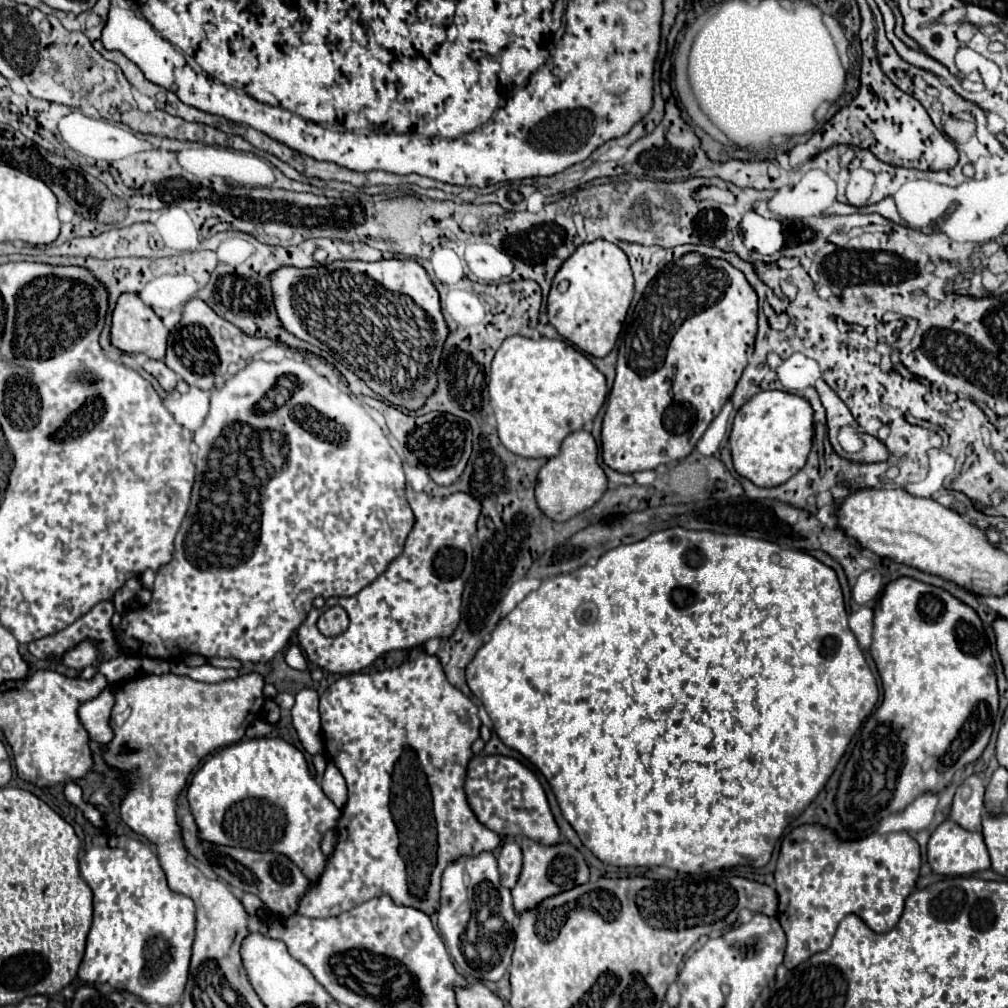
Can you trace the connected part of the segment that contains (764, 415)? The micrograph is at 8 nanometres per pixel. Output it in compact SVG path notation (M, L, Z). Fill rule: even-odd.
M761 391L735 415L729 435L735 471L759 487L775 487L793 477L807 461L813 445L813 407L807 399L787 391Z

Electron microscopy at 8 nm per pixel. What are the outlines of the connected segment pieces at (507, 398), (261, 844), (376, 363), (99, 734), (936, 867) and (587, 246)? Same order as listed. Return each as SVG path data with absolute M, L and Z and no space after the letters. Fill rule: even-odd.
M507 337L497 349L489 377L491 407L501 443L527 459L555 457L563 439L591 421L607 397L605 375L575 347L559 339Z
M281 737L249 739L219 749L193 775L187 791L187 801L191 805L201 839L217 845L243 847L259 853L283 853L303 871L311 885L319 879L327 865L327 857L321 853L319 847L321 839L329 829L337 825L341 815L341 811L327 799L323 789L311 777L305 755Z
M389 259L375 263L335 261L305 269L283 265L269 273L269 285L277 317L285 331L323 351L339 351L341 357L337 355L337 359L391 405L417 411L435 393L437 369L449 327L443 319L435 285L415 259Z
M103 689L95 699L85 701L77 715L87 729L87 733L97 741L97 743L109 743L111 741L111 727L109 727L109 711L115 703L113 691Z
M953 819L943 821L931 835L927 845L927 861L931 869L939 875L973 875L977 871L991 867L991 859L989 859L989 851L985 847L983 835L963 829Z
M605 239L583 243L569 255L553 277L547 297L549 323L567 341L593 357L605 357L621 331L633 299L633 273L627 255Z

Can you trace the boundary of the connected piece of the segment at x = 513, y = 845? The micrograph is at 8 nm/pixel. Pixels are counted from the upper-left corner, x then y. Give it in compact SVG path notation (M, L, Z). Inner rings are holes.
M505 841L499 849L499 873L501 883L509 889L515 887L521 873L521 847L517 841Z

